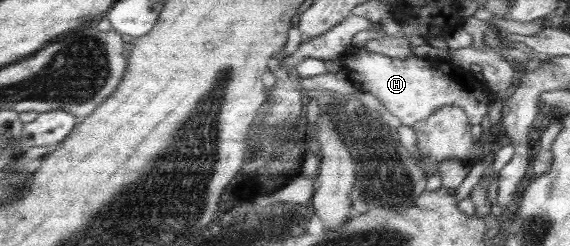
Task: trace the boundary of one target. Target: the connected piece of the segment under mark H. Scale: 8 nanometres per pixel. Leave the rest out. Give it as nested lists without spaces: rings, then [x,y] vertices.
[[[361,48],[346,52],[339,59],[339,63],[357,90],[371,93],[378,100],[379,109],[389,111],[399,120],[401,126],[409,128],[443,106],[461,108],[469,124],[479,123],[483,116],[488,115],[489,96],[492,93],[487,90],[480,77],[469,69],[460,70],[454,67],[449,61],[418,57],[414,54],[395,59],[381,53],[363,51]]]

